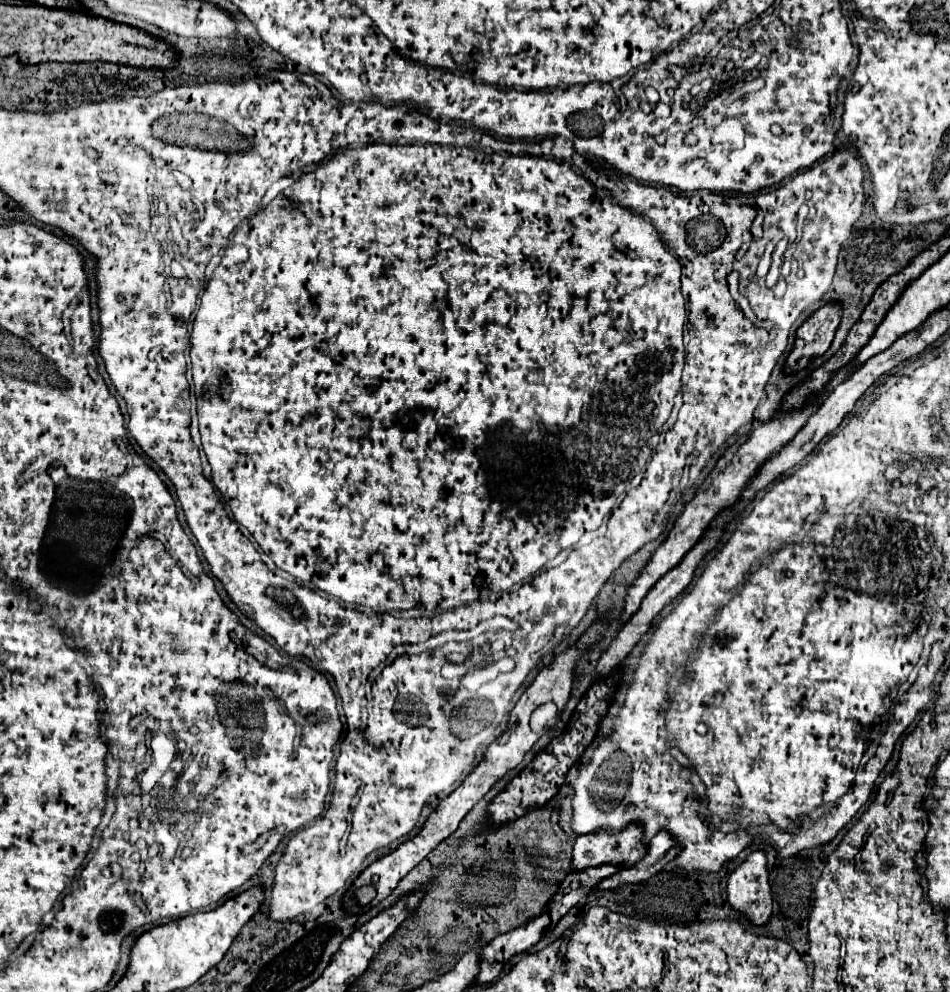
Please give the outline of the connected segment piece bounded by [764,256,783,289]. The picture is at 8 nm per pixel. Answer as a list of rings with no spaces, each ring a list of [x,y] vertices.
[[[782,256],[778,257],[778,259],[779,258],[780,258],[780,262],[779,260],[775,261],[774,259],[773,261],[774,263],[772,262],[769,272],[764,277],[765,286],[767,289],[773,289],[773,287],[775,286],[775,284],[780,278],[780,267],[781,267],[781,264],[783,263],[783,258]]]

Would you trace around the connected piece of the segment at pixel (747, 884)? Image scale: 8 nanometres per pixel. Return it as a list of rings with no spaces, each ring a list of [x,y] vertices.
[[[753,852],[729,876],[727,902],[753,926],[763,926],[769,922],[773,896],[767,876],[767,858],[763,852]]]

